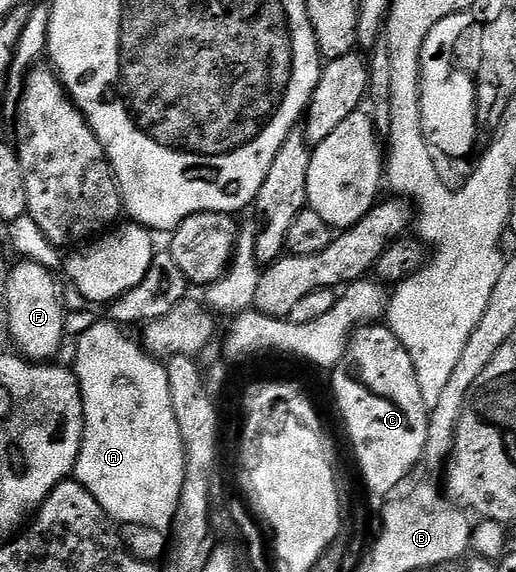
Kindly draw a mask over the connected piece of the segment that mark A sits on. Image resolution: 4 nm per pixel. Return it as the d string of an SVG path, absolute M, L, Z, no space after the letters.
M99 320L87 332L76 335L77 359L71 362L71 369L77 375L77 383L83 396L83 416L85 417L85 431L81 441L81 451L77 457L75 481L83 484L95 500L99 500L101 507L110 519L117 524L147 524L147 528L159 528L168 531L173 525L173 517L179 504L179 496L183 492L185 479L185 441L179 432L179 420L175 420L175 408L171 404L171 384L167 380L164 365L154 355L148 353L140 341L128 338L126 331L117 323L108 320Z

